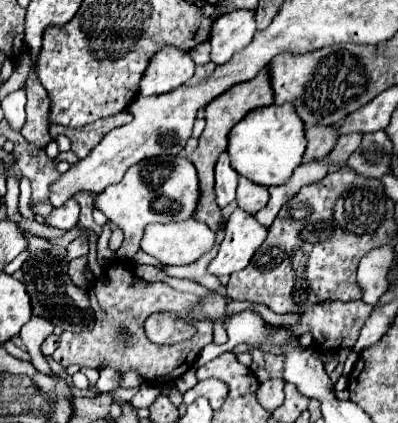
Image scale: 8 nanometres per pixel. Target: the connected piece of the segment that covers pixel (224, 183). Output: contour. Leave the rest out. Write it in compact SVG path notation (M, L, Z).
M222 153L216 163L216 203L218 207L226 207L236 199L236 187L238 187L238 173L230 169L228 153Z

